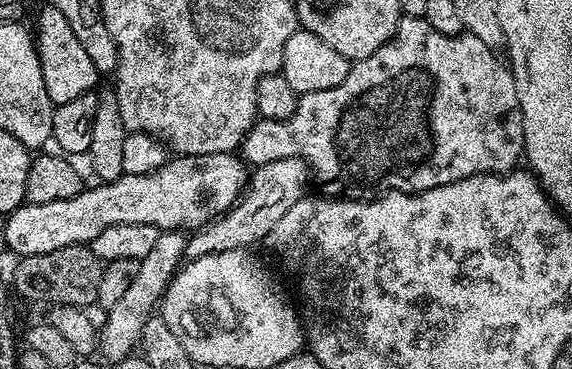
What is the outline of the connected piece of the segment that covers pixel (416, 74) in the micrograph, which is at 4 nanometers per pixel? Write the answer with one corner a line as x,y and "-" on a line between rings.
403,16
393,38
384,42
384,46
380,46
376,54
368,54
368,58
353,61
348,70
348,78
344,78
340,86
332,86
332,90
301,93
293,116
289,116
287,120
259,119
243,138
240,155
250,166
276,162
280,158
300,158
305,164
309,164
311,173
317,179
319,176
324,183
346,184
344,196
347,200
373,200
375,196
384,196
387,192
423,192
485,172
513,172
519,167
518,159
521,161
524,156
524,126
520,114
520,98
516,94
516,82
510,73
510,65
498,55
495,49
484,46
484,42
480,42
480,38
476,38
471,32
464,30
459,36
445,36
440,34
440,30
432,30
432,26
423,17

